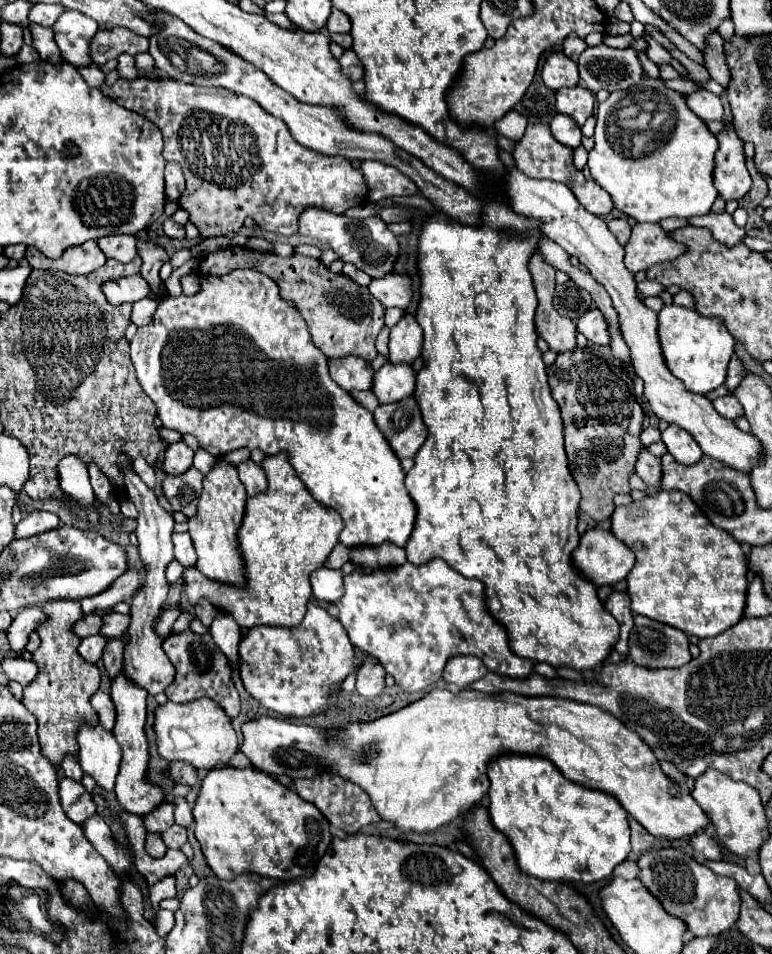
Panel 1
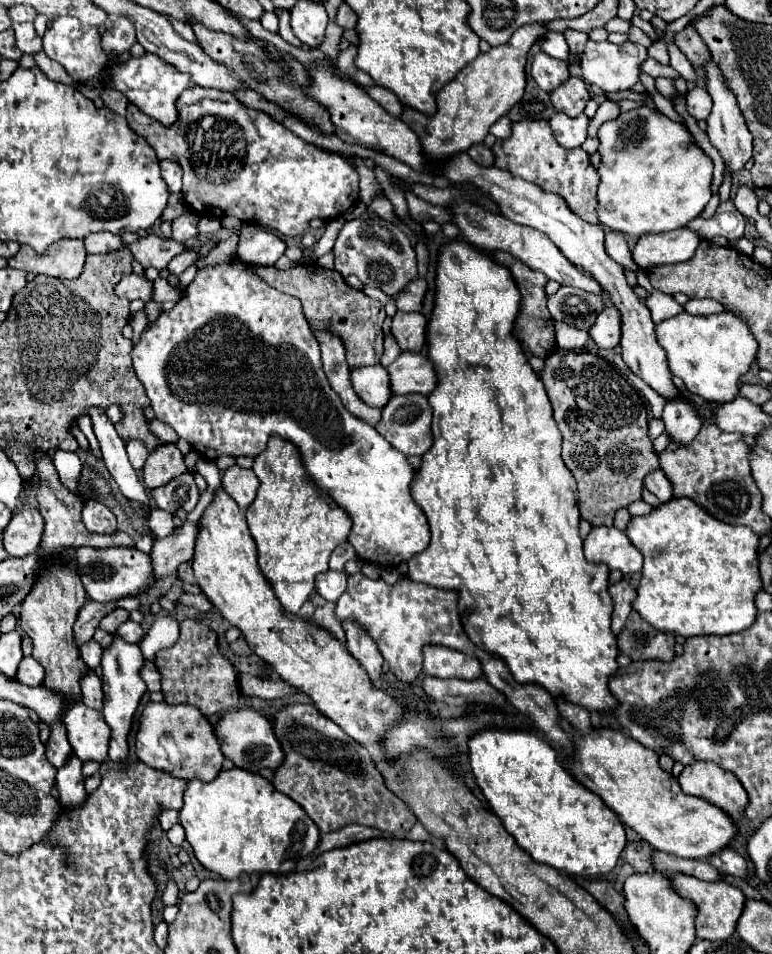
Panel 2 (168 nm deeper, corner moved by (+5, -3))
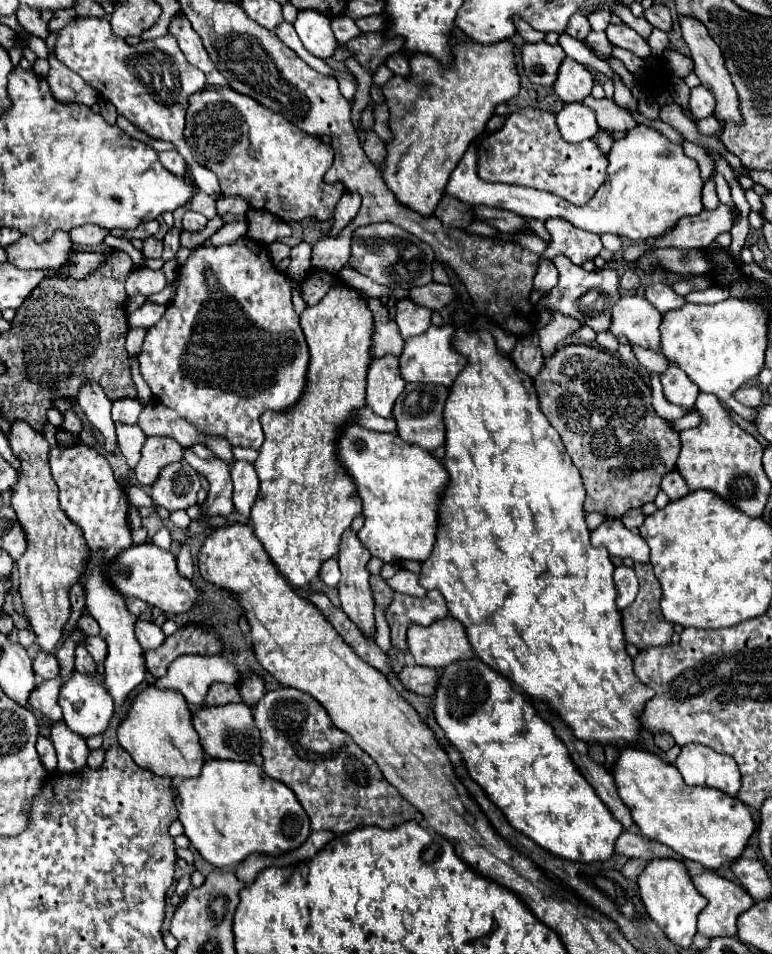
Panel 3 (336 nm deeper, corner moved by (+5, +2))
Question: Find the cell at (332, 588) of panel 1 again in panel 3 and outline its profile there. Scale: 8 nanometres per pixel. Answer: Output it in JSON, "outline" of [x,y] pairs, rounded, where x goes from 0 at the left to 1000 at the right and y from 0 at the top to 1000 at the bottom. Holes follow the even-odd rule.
{"outline":[[[426,586],[416,592],[416,599],[413,599],[413,605],[421,613],[426,615],[437,615],[439,613],[439,607],[442,607],[442,601],[439,601],[439,592],[437,592],[437,586]]]}

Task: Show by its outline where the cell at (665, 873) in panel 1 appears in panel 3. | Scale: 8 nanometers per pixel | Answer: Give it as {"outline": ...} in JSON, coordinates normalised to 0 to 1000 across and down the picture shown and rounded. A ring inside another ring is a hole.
{"outline":[[[924,913],[898,919],[903,934],[918,944],[905,957],[905,978],[924,982],[949,982],[955,978],[955,961],[975,949],[970,936]]]}

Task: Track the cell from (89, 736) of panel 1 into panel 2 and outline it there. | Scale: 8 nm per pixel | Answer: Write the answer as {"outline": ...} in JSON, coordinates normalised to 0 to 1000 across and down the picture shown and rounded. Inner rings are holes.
{"outline":[[[95,738],[87,748],[82,751],[82,759],[87,763],[87,774],[89,774],[89,780],[95,784],[95,790],[110,801],[115,797],[120,799],[139,799],[141,795],[141,761],[136,759],[131,746],[126,744],[118,744],[113,742],[110,738]]]}

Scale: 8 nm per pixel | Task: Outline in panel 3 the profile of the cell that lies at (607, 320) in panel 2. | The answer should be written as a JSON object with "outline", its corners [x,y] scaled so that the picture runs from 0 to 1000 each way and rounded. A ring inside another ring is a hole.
{"outline":[[[804,311],[794,322],[794,341],[789,347],[797,353],[810,351],[817,362],[851,368],[856,364],[856,334],[859,330],[835,311]]]}

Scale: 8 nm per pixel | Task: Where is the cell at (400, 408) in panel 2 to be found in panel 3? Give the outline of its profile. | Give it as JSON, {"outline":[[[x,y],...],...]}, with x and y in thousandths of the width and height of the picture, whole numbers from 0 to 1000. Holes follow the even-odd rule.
{"outline":[[[527,401],[525,410],[517,414],[512,422],[512,441],[514,456],[519,456],[527,464],[540,464],[556,473],[571,469],[576,464],[576,445],[574,445],[574,427],[582,416],[582,406],[561,404],[561,401]]]}

